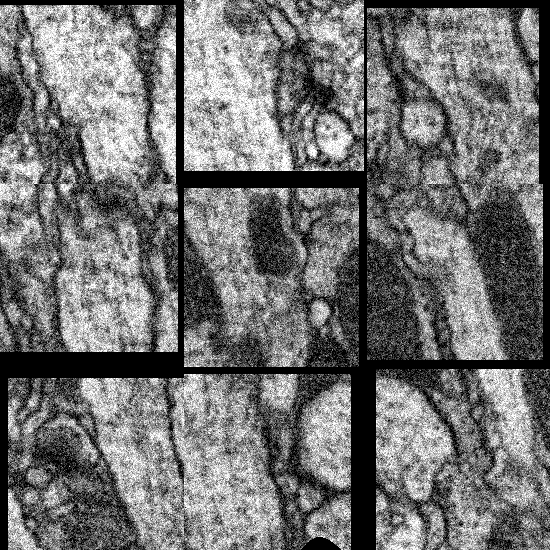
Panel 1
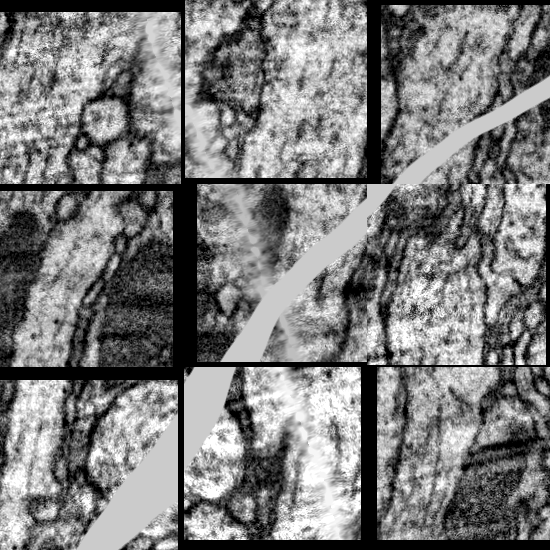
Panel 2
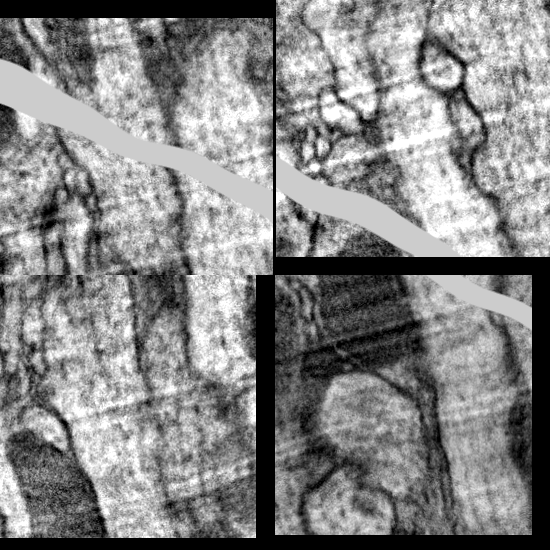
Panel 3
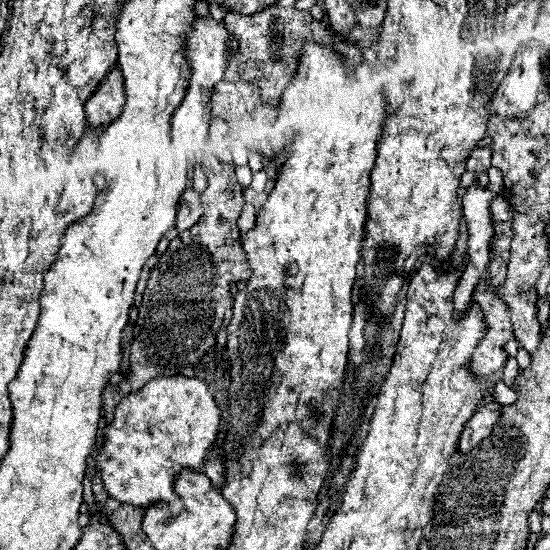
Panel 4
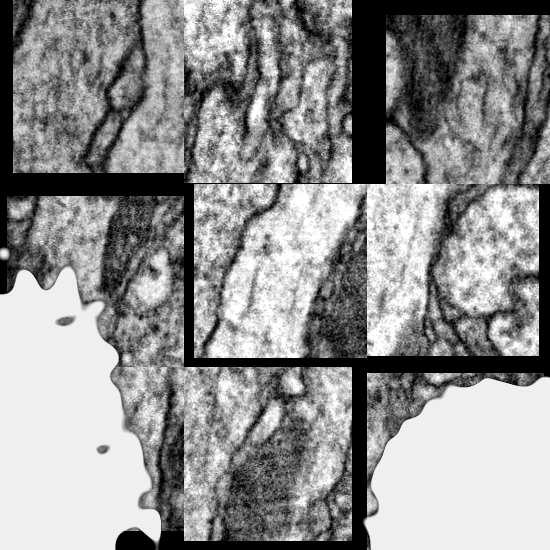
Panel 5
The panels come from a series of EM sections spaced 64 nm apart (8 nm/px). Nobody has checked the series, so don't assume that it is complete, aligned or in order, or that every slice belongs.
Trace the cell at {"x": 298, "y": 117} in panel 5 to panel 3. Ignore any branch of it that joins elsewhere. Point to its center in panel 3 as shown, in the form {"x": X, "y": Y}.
{"x": 10, "y": 142}

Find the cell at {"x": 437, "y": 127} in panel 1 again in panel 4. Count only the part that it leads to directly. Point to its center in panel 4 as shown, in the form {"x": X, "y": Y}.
{"x": 101, "y": 109}

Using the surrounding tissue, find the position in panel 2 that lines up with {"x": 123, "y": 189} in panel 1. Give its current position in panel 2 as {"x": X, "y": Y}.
{"x": 420, "y": 202}

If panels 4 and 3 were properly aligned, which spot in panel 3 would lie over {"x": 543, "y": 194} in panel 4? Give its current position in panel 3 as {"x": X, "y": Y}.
{"x": 13, "y": 217}

